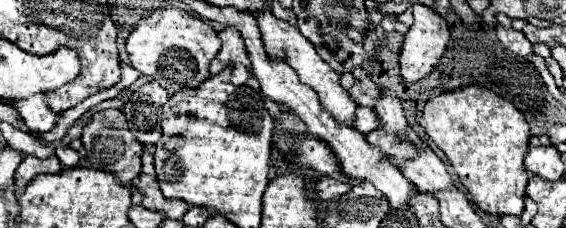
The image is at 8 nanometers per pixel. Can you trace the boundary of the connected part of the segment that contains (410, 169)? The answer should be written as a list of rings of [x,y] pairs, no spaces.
[[[432,150],[416,152],[412,160],[404,160],[404,164],[400,164],[398,168],[404,174],[404,178],[416,184],[416,188],[420,190],[432,192],[432,190],[452,190],[454,188],[452,176],[446,172],[446,166]]]

